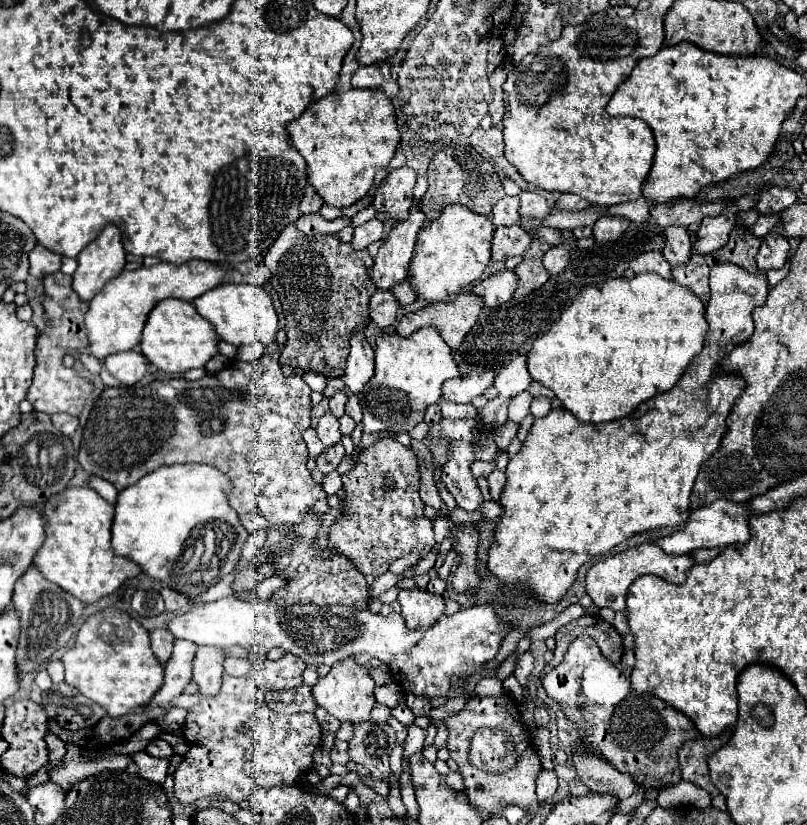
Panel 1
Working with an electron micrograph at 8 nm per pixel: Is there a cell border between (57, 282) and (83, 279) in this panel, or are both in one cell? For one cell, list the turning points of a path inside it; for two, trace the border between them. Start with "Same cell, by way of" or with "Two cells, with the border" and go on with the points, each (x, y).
Two cells, with the border (71, 276), (71, 286), (74, 288), (74, 291), (77, 293), (77, 296), (79, 296), (81, 300), (89, 302)

